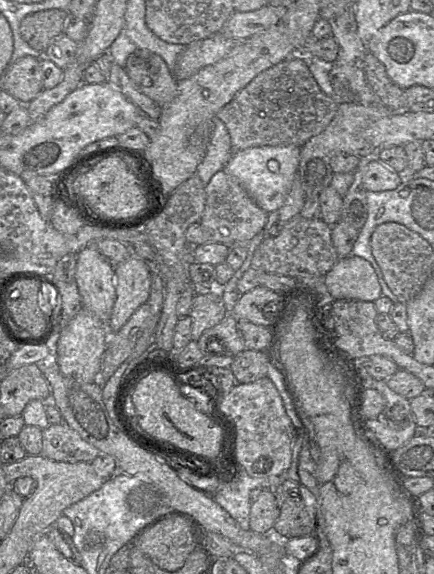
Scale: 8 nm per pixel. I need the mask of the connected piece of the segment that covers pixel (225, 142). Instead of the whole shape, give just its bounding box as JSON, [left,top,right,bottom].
[195,118,232,185]

